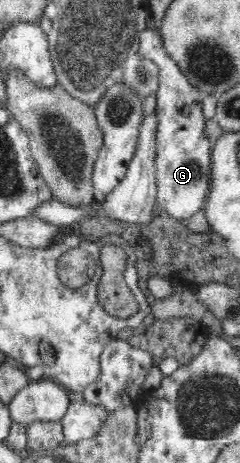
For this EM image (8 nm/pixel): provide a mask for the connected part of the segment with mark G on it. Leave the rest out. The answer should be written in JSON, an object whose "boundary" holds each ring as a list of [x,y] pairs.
{"boundary":[[[146,29],[140,36],[139,50],[141,57],[147,58],[155,62],[158,67],[159,81],[156,91],[156,111],[159,116],[159,131],[157,131],[157,155],[155,162],[155,178],[157,179],[155,207],[163,209],[175,219],[189,220],[190,217],[203,210],[207,195],[212,189],[213,184],[213,143],[207,138],[205,133],[205,125],[207,118],[203,116],[204,96],[197,86],[191,84],[191,80],[185,76],[183,70],[179,68],[177,61],[166,51],[164,47],[164,39],[159,29]]]}

